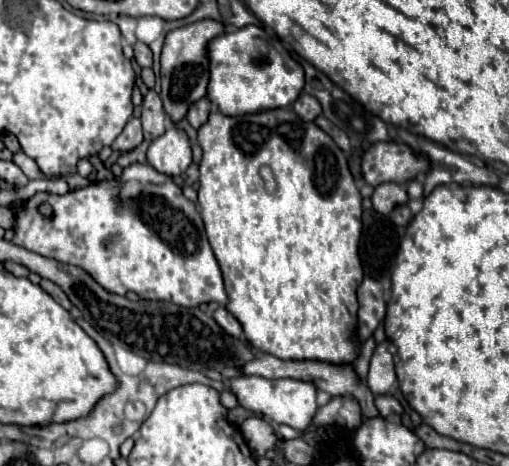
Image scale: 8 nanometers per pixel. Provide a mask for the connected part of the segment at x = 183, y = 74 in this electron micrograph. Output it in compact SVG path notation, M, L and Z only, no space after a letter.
M199 20L181 28L175 28L167 34L163 52L161 52L161 100L165 112L179 122L189 104L207 96L209 86L209 40L225 34L225 26L219 20Z

